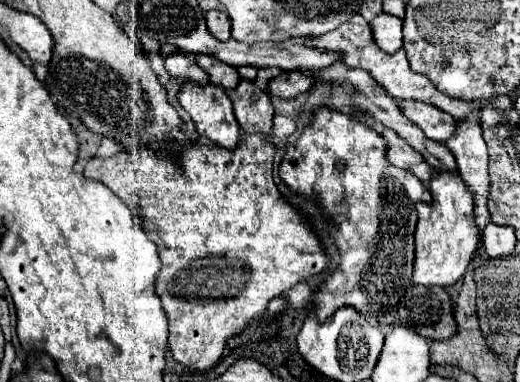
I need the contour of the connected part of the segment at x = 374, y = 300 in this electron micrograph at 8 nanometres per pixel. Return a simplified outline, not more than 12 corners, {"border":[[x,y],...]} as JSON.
{"border":[[315,108],[281,180],[317,194],[339,266],[311,302],[393,312],[413,286],[417,202],[385,140]]}

